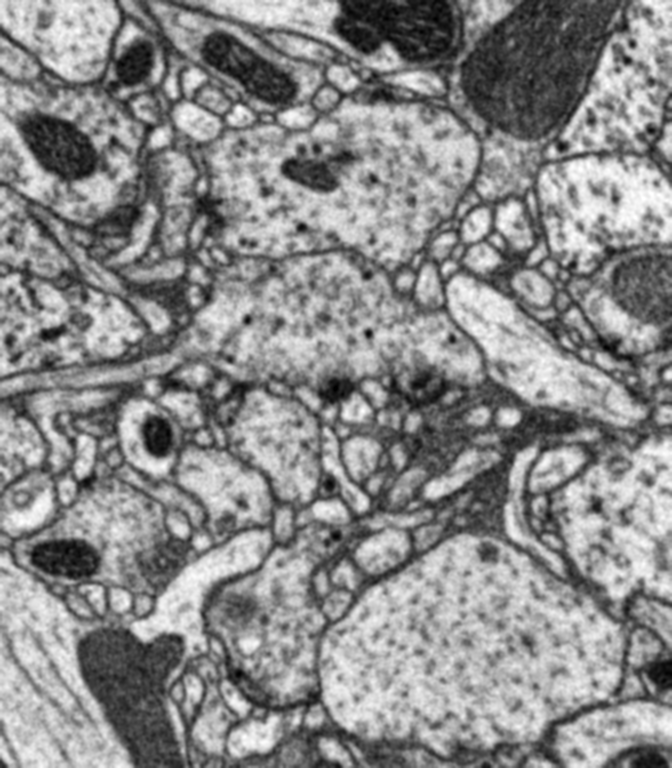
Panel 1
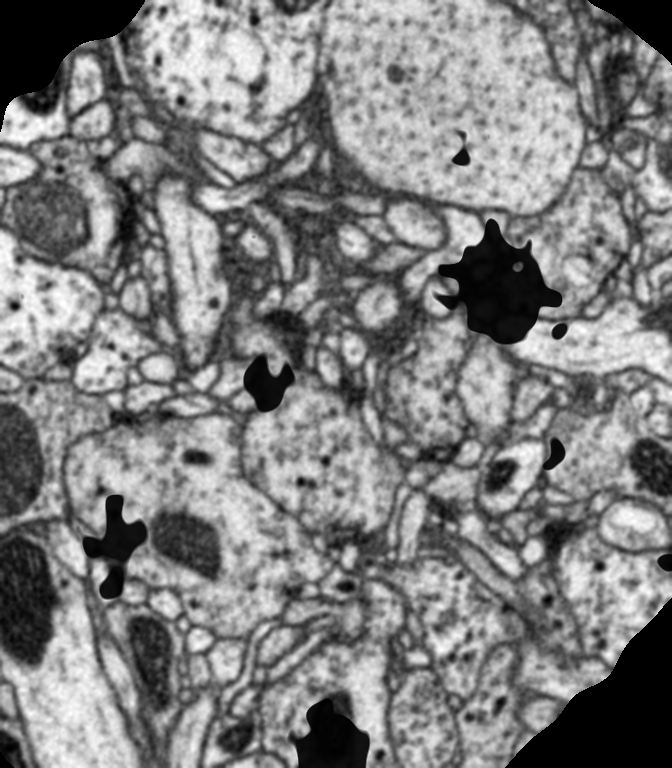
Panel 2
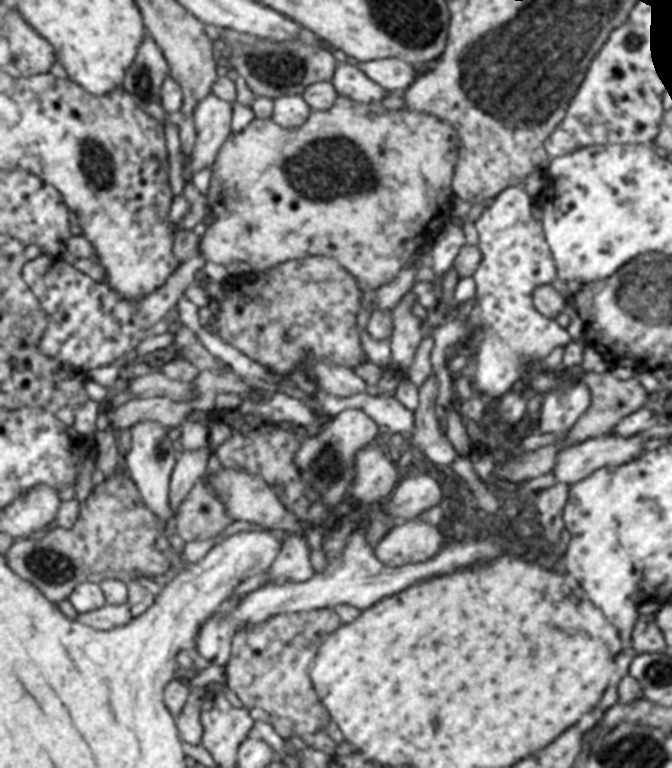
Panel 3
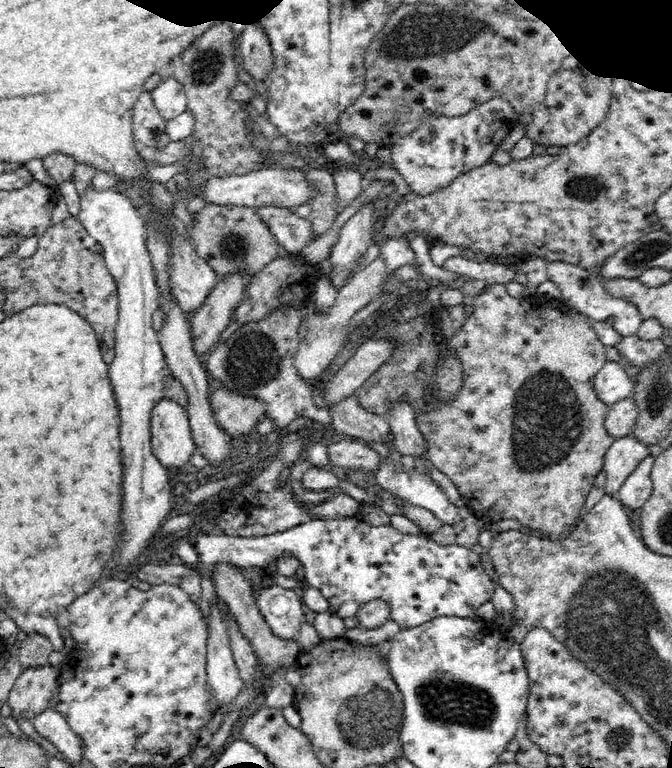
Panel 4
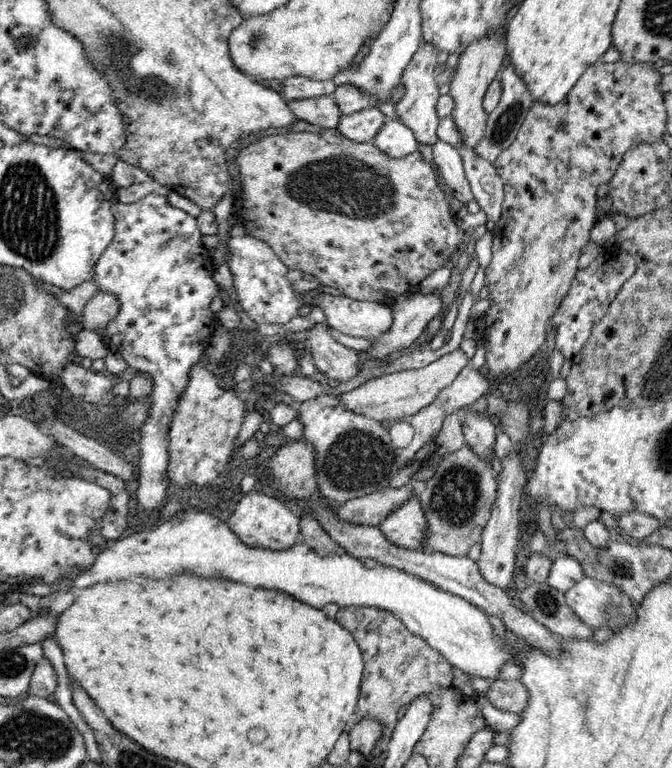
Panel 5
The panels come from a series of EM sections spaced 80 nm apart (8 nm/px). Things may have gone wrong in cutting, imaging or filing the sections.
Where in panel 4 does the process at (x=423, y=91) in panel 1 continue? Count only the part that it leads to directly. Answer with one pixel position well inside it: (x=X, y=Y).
(x=635, y=490)

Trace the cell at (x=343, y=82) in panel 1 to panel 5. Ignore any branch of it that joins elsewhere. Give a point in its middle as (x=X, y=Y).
(x=321, y=112)

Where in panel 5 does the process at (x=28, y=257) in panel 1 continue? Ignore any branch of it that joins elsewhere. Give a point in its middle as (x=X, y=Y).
(x=645, y=179)

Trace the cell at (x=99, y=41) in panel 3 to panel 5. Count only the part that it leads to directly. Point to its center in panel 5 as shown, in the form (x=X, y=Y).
(x=561, y=29)

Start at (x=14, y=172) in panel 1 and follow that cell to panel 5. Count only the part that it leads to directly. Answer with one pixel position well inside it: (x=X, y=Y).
(x=551, y=167)

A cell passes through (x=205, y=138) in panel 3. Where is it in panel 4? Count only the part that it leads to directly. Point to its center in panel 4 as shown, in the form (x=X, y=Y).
(x=581, y=291)

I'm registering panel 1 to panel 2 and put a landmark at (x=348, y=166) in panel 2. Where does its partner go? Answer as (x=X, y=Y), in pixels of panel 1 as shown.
(x=477, y=537)

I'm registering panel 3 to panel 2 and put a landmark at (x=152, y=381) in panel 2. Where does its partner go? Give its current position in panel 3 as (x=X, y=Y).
(x=463, y=251)

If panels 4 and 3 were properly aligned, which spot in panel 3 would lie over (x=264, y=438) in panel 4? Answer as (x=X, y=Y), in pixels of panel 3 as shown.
(x=402, y=445)

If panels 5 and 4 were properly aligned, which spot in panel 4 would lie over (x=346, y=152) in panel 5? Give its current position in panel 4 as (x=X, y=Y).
(x=584, y=429)

